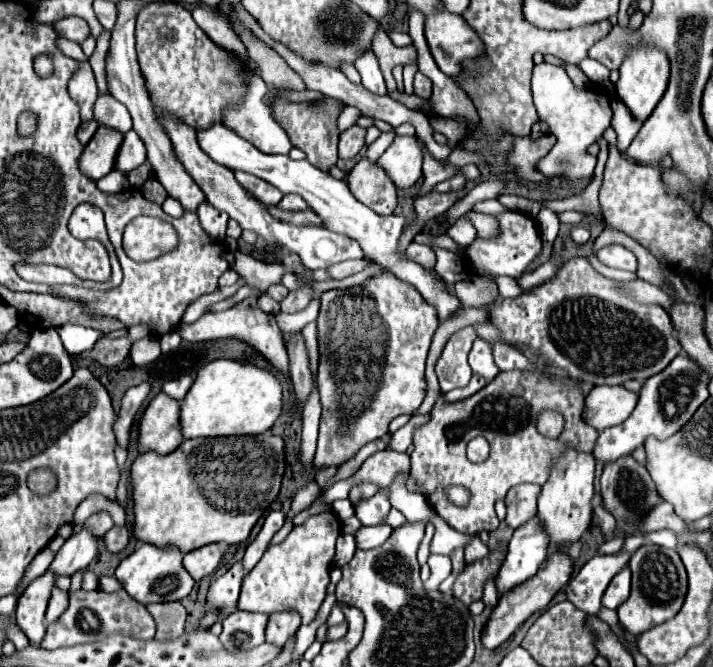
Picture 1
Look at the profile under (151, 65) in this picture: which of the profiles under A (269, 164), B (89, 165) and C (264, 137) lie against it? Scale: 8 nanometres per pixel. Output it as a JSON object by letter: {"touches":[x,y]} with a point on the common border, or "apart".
{"A":{"touches":[209,125]},"B":"apart","C":{"touches":[241,98]}}

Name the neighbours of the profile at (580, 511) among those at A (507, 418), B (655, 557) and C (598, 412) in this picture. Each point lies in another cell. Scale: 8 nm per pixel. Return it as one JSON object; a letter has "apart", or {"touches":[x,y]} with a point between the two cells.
{"A":{"touches":[560,456]},"B":"apart","C":"apart"}

